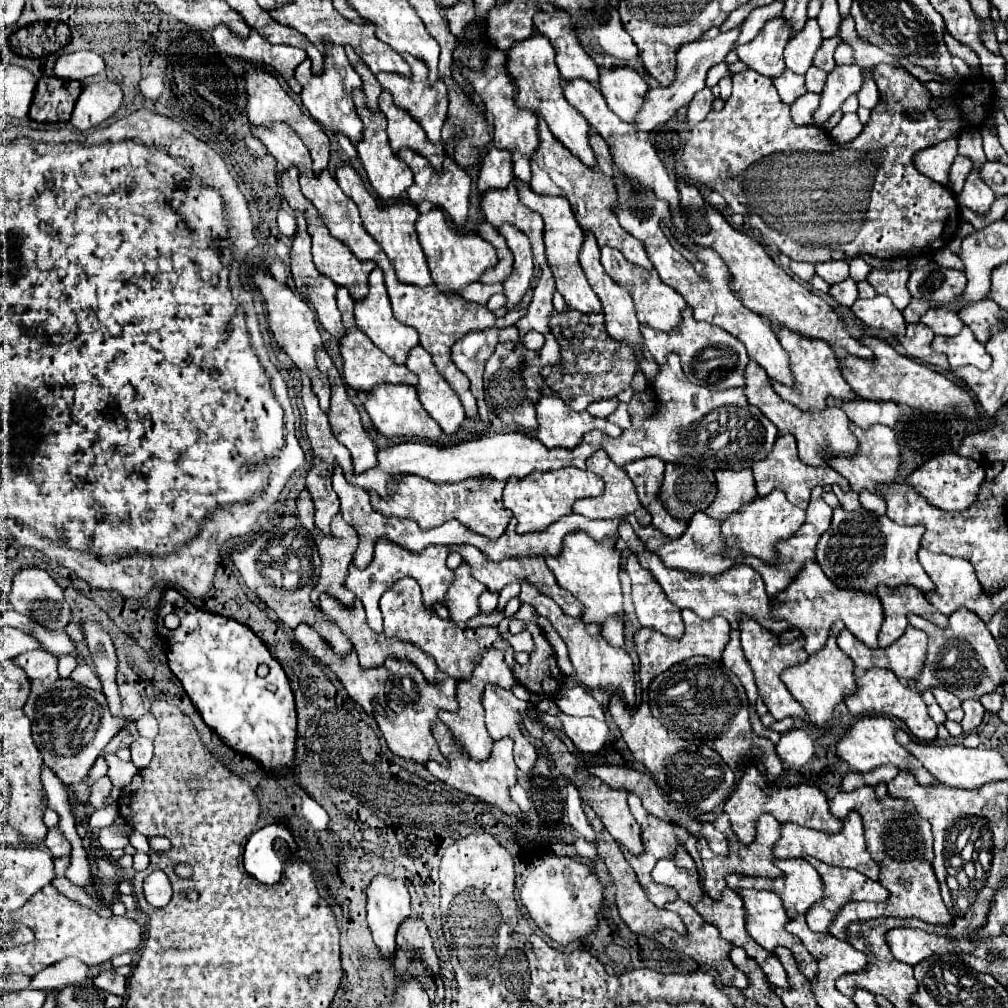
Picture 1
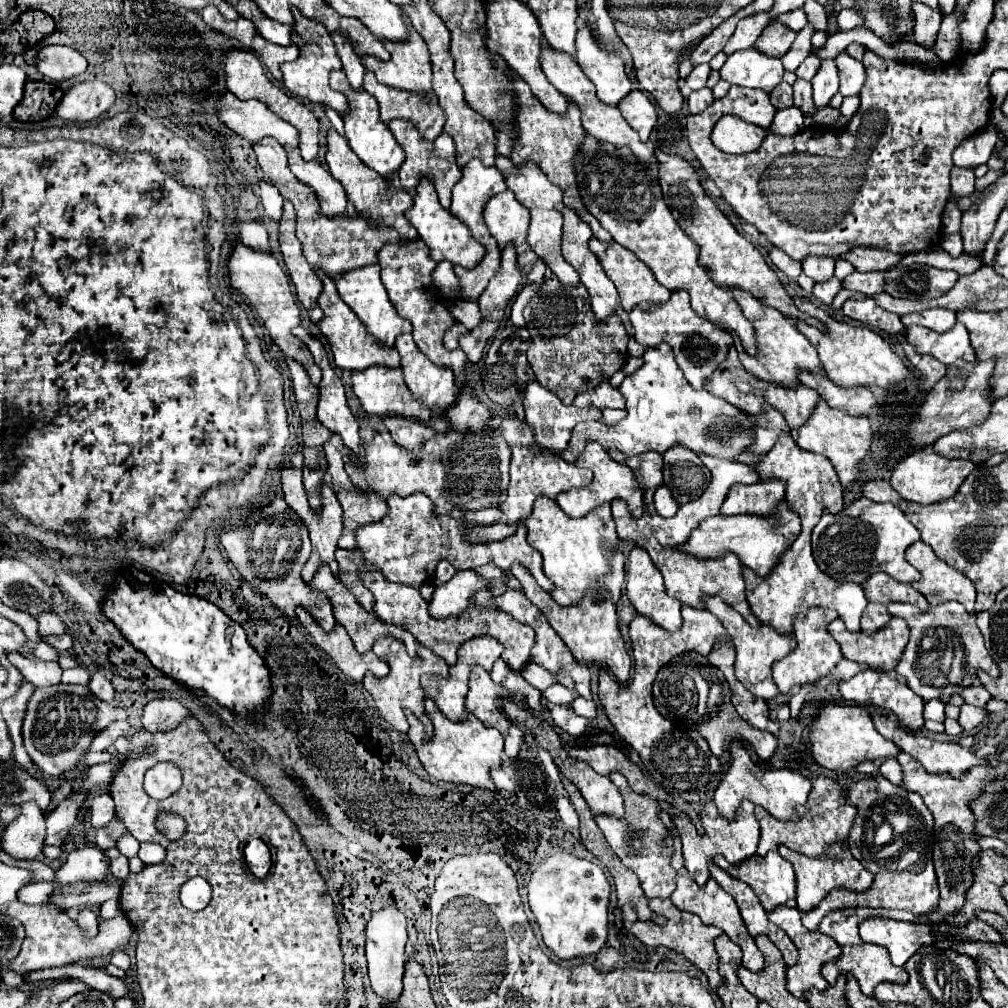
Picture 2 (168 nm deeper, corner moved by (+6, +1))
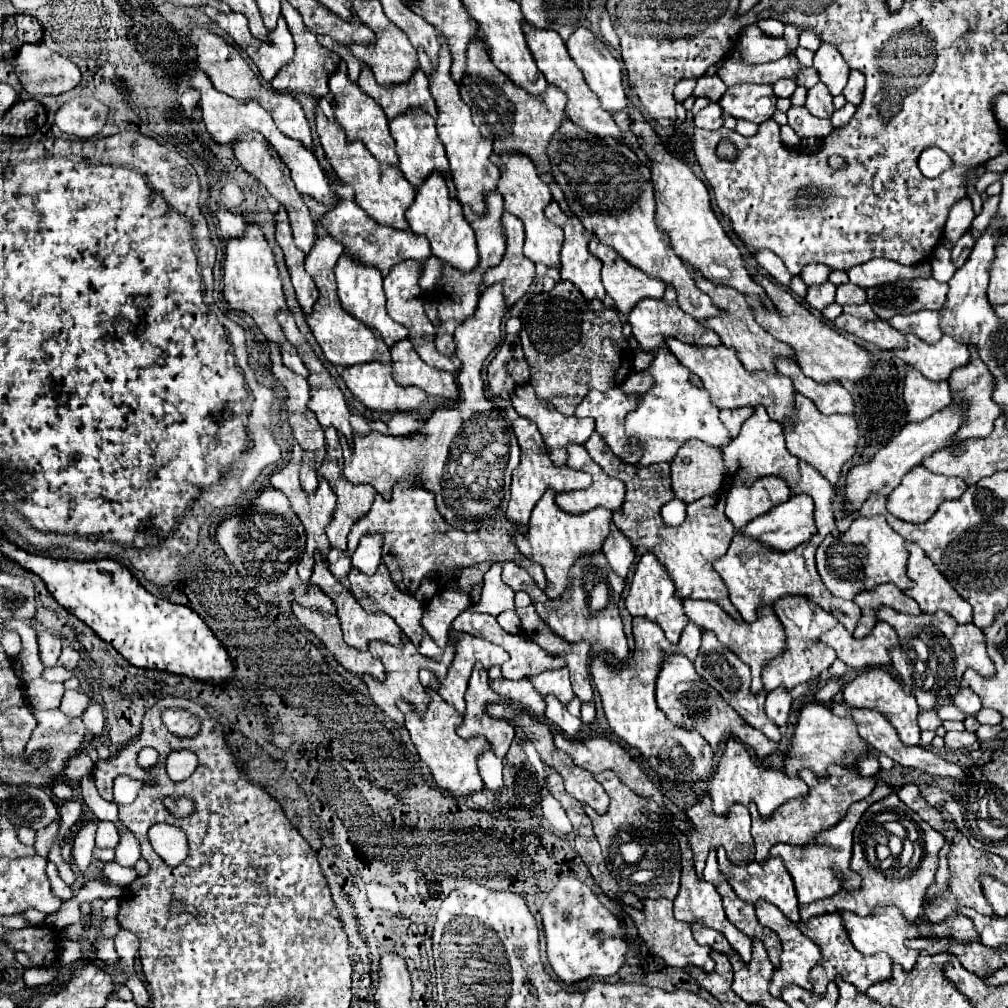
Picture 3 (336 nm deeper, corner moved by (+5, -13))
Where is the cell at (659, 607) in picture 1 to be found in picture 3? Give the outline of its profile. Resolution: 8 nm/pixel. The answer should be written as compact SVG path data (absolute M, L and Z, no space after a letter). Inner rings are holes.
M650 552L642 554L640 562L636 564L634 578L630 582L630 590L626 596L626 608L632 616L642 616L642 618L656 622L672 644L678 644L678 638L680 638L684 626L688 624L688 616L682 608L682 602L674 596L674 584L670 580L668 572L662 568L662 564L656 560L656 556Z

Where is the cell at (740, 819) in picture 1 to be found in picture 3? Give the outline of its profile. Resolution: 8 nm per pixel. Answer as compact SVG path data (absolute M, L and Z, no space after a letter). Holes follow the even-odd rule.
M730 738L726 742L726 750L718 762L716 772L712 774L712 778L708 782L708 790L710 790L712 808L716 814L724 816L730 810L730 806L734 806L734 804L748 806L750 802L754 802L764 820L770 818L784 802L788 802L792 798L802 798L808 794L808 786L800 778L788 778L786 774L782 774L778 770L770 770L770 768L762 768L762 766L754 764L748 750L744 748L744 744L734 738Z

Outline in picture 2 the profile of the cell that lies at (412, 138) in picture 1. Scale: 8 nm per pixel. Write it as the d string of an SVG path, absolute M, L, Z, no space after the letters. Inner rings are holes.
M369 70L365 72L363 88L377 98L381 120L385 124L389 124L393 118L411 120L425 140L435 140L443 132L445 114L435 96L433 102L425 102L421 94L405 94L405 90L393 90L391 86L377 82L377 78L369 74Z

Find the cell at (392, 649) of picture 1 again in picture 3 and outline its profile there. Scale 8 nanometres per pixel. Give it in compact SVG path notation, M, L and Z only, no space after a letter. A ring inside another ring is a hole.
M316 556L316 566L314 566L314 572L312 572L312 578L310 578L310 584L312 586L318 586L338 608L338 618L340 618L340 624L342 624L342 632L344 632L344 642L360 652L366 652L368 650L368 644L372 640L380 640L380 642L386 642L386 644L392 644L392 646L402 646L402 630L398 628L398 624L386 616L386 614L370 614L366 612L356 600L354 596L350 594L348 588L344 588L328 570L326 566L326 560L322 556Z

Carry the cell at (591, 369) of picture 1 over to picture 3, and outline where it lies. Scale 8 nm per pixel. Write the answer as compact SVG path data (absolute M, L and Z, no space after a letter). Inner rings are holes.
M558 282L550 292L536 294L522 310L520 340L524 358L530 366L530 384L536 390L540 402L552 404L560 414L574 416L576 406L590 390L610 390L622 386L632 372L632 350L628 340L622 336L622 322L614 308L604 306L600 300L582 298L580 290L570 282Z

